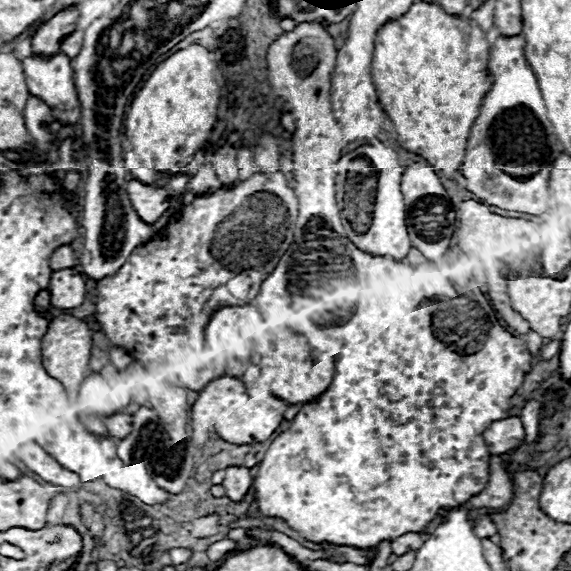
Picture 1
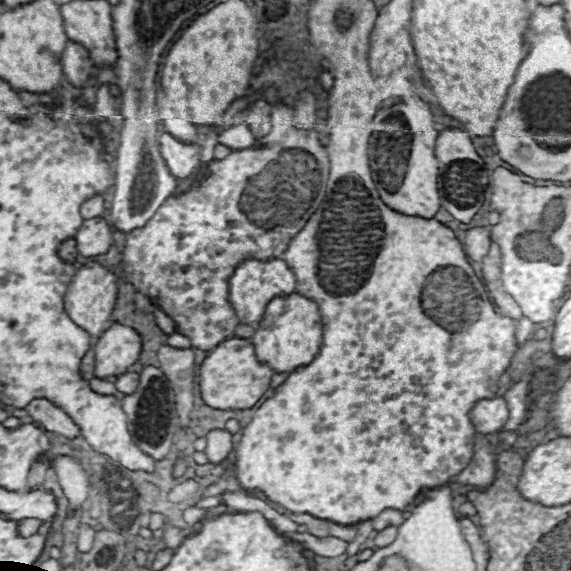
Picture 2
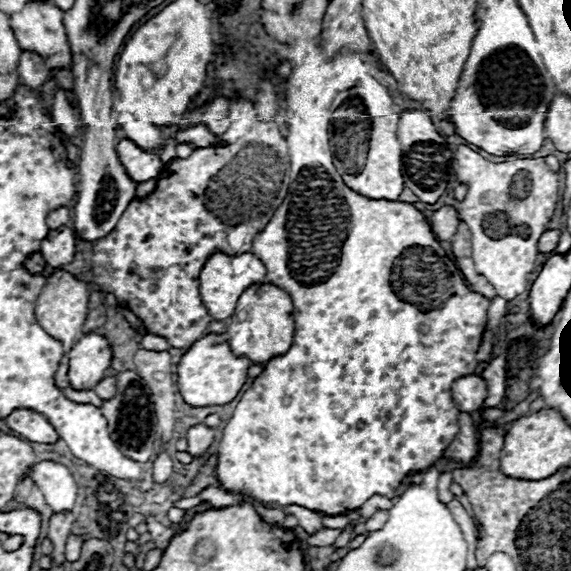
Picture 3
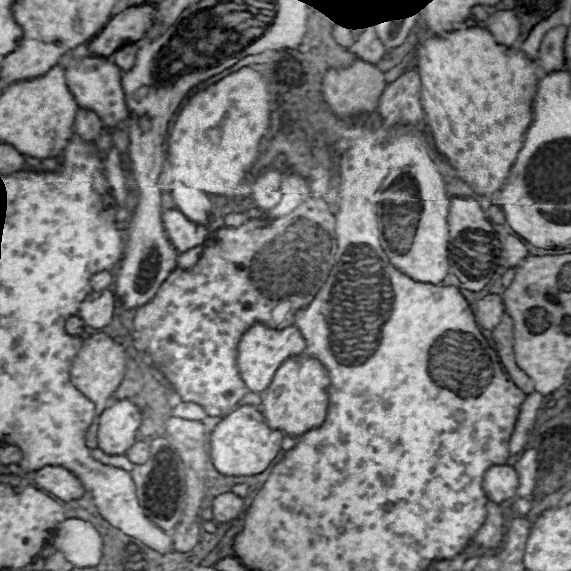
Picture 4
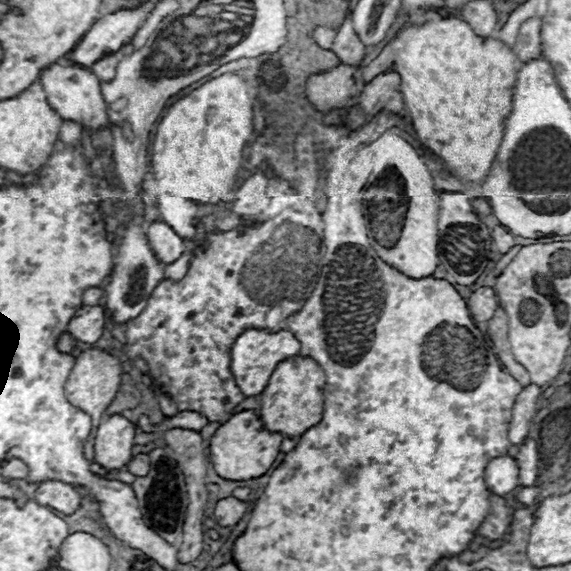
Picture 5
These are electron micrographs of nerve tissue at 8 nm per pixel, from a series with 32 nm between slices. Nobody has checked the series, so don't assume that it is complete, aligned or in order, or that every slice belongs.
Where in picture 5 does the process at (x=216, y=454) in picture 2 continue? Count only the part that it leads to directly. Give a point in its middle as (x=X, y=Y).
(x=228, y=513)

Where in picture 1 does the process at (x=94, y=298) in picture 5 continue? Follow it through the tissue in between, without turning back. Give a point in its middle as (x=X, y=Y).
(x=65, y=258)

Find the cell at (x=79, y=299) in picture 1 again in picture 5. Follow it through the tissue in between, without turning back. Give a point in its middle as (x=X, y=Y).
(x=88, y=325)

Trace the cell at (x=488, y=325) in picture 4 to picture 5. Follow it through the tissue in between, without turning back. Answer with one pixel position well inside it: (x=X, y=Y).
(x=482, y=304)

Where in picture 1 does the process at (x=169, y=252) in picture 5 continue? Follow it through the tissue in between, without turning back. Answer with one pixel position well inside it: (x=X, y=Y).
(x=151, y=202)

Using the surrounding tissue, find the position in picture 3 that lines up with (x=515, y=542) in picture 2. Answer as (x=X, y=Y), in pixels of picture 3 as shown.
(x=504, y=518)

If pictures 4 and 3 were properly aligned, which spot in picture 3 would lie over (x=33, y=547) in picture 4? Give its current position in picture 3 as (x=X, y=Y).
(x=8, y=490)

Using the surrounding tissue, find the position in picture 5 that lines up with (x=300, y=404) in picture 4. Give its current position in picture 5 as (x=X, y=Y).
(x=298, y=406)

